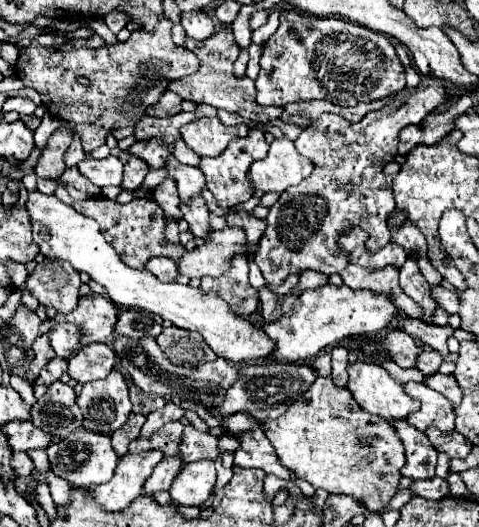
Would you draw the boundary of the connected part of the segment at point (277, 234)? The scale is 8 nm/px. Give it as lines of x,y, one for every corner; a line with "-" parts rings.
424,78
416,88
404,88
396,94
390,94
388,96
392,100
390,104
366,114
358,124
342,120
336,114
322,114
314,126
306,128
298,136
298,140
294,142
296,150
314,162
314,170
298,186
290,186
288,190
284,190
278,202
270,208
270,214
266,218
268,222
266,232
260,238
254,252
254,262
260,266
264,280
268,284
272,286
284,284
290,274
300,274
306,268
324,274
342,272
350,264
350,254
338,246
338,238
342,232
348,232
350,228
362,228
368,234
366,248
372,254
382,250
390,242
390,228
386,224
386,218
396,208
396,202
392,192
392,176
384,174
382,168
386,162
392,162
396,156
400,130
408,124
418,124
428,112
432,112
438,104
442,104
444,96
446,92
440,78

